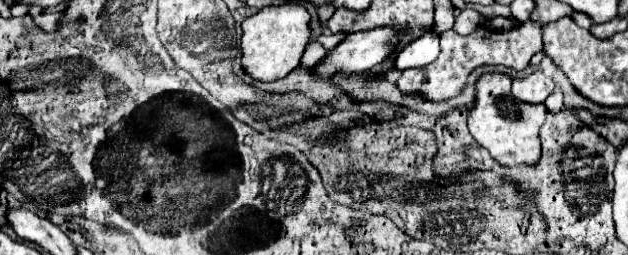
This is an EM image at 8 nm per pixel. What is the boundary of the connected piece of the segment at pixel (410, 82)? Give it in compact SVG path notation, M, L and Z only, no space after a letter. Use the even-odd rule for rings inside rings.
M529 18L523 26L509 30L509 32L497 32L493 28L489 30L489 28L481 26L475 32L461 36L455 30L447 30L441 34L441 52L439 52L437 60L427 64L427 66L421 66L421 68L403 70L401 78L397 80L397 86L401 88L403 94L419 92L431 100L445 100L445 98L451 98L463 90L467 74L477 66L503 64L503 66L509 66L515 70L523 70L529 64L531 56L541 50L543 28L545 28L545 24Z

